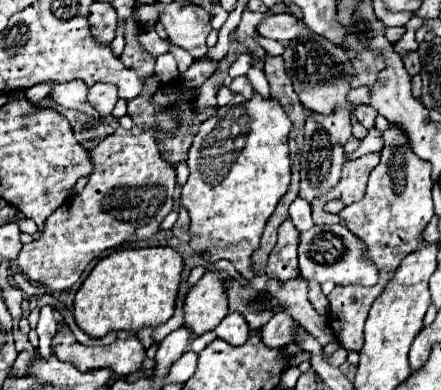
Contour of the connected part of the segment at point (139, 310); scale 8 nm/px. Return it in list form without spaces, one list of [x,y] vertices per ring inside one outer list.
[[[168,246],[112,252],[94,266],[74,298],[74,318],[78,328],[90,338],[102,338],[112,330],[136,334],[140,328],[156,328],[158,324],[164,324],[174,314],[182,270],[182,256]]]

